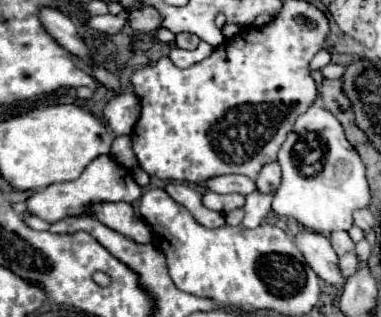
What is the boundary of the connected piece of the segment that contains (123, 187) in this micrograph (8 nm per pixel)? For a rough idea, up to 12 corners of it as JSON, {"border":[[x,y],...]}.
{"border":[[112,156],[28,198],[58,222],[96,202],[134,202],[142,188]]}

